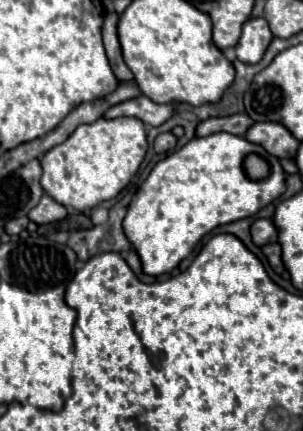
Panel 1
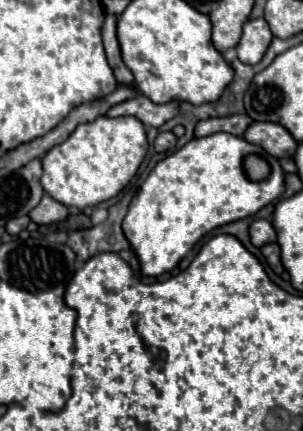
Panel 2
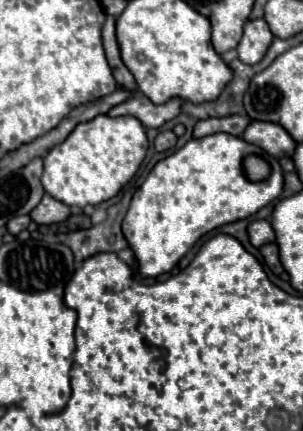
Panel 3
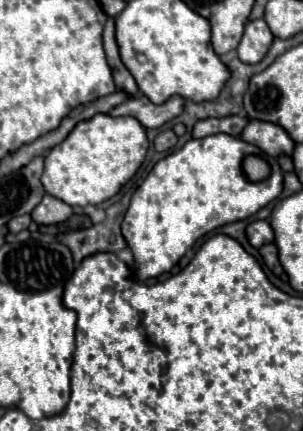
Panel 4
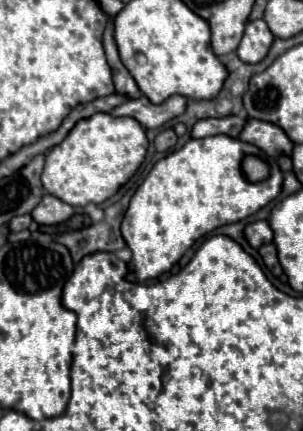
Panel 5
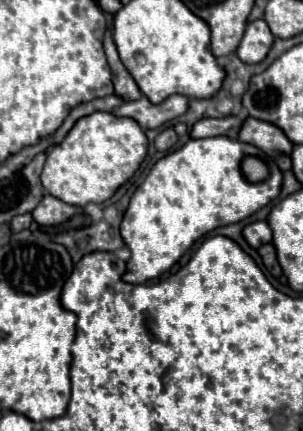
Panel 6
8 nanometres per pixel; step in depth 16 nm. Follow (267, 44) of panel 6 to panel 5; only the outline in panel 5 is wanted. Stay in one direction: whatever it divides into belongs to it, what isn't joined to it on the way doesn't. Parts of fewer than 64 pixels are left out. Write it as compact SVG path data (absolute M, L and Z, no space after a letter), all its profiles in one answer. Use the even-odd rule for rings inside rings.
M264 20L248 22L244 38L236 50L238 58L246 64L256 64L268 54L272 42L274 42L274 36L272 36L272 32Z

